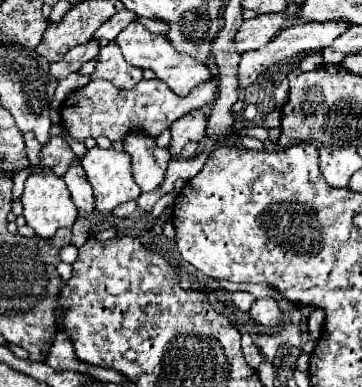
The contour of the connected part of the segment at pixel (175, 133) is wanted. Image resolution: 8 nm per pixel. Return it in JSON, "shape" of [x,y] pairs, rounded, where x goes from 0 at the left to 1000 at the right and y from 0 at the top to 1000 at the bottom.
{"shape":[[[530,287],[530,292],[497,302],[497,313],[486,313],[470,328],[475,364],[459,380],[464,395],[475,401],[475,411],[497,401],[497,385],[519,364],[558,364],[564,359],[564,339],[569,339],[569,297],[558,287]]]}

